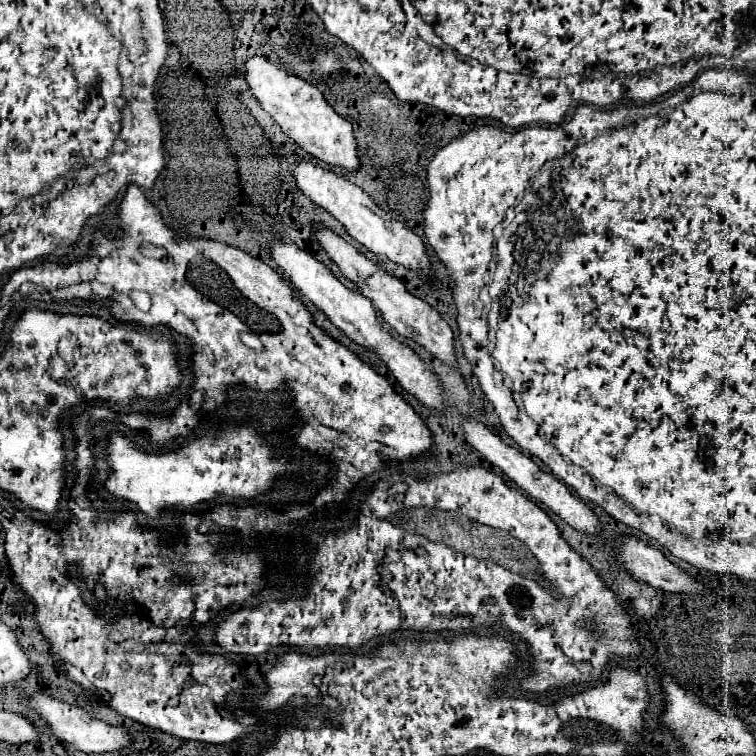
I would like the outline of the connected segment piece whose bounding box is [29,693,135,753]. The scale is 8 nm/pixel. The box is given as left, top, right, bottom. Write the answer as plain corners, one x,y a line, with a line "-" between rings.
37,693
37,695
29,697
29,707
33,707
47,725
51,725
53,733
61,741
65,741
65,743
69,743
75,749
85,751
85,753
105,753
105,751
125,749
127,745
131,745
135,741
135,737
125,727
117,727
117,725
103,723
103,721
95,719
93,715
89,715
85,709
81,709
77,705
69,705
69,703
57,701
57,699
47,697
47,695
39,695

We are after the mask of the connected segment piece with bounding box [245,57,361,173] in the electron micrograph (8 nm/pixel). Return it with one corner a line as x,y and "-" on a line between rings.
265,57
247,59
245,79
261,107
271,113
271,117
281,125
283,133
287,133
303,151
327,163
337,173
355,173
359,169
361,163
351,123
329,107
323,93
315,85
295,75
287,75
285,71
271,65

